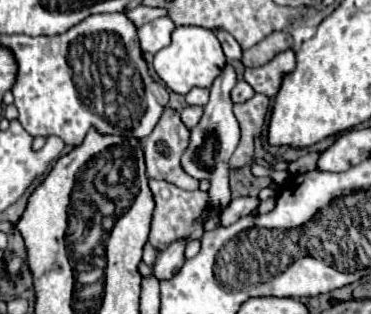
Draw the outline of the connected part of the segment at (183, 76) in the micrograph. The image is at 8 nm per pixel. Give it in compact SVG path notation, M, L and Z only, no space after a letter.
M176 27L172 33L172 43L154 55L154 69L158 77L180 95L186 95L192 87L210 87L212 81L226 67L226 57L222 53L220 41L214 31L204 27Z

